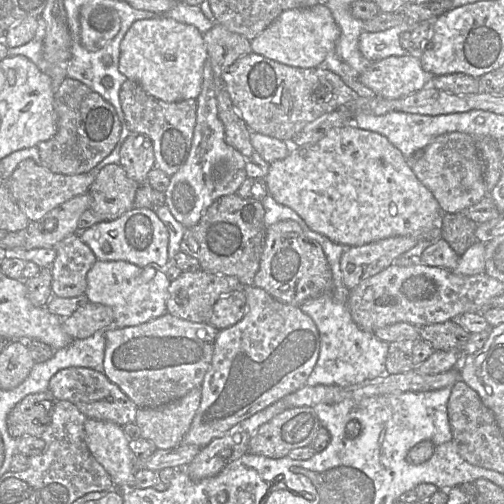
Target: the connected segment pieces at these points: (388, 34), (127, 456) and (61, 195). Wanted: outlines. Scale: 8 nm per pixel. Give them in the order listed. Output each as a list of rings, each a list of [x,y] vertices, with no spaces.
[[[404,21],[402,24],[380,32],[363,31],[359,36],[359,50],[370,62],[389,56],[404,56],[407,52],[400,44],[400,35],[420,22]]]
[[[87,419],[85,442],[94,458],[110,475],[119,490],[134,487],[135,455],[123,428],[115,423]]]
[[[26,159],[19,163],[5,181],[5,186],[28,220],[36,222],[59,205],[87,193],[95,177],[90,172],[78,175],[55,174],[42,165],[35,164],[32,159]]]

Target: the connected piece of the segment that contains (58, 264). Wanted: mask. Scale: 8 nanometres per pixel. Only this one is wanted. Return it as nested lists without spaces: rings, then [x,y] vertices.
[[[78,234],[64,238],[55,246],[56,257],[50,267],[52,296],[74,298],[85,294],[87,273],[97,261]]]

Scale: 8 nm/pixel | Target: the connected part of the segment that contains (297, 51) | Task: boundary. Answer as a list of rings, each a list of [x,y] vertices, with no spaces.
[[[325,4],[283,11],[264,31],[250,41],[252,52],[279,63],[310,68],[321,66],[340,36],[330,10]]]

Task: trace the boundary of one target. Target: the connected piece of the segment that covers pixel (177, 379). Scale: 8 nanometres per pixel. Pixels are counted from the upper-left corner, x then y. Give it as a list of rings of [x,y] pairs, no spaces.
[[[166,313],[137,326],[110,327],[105,333],[104,374],[138,408],[162,407],[200,387],[220,330],[207,322],[190,322]]]

